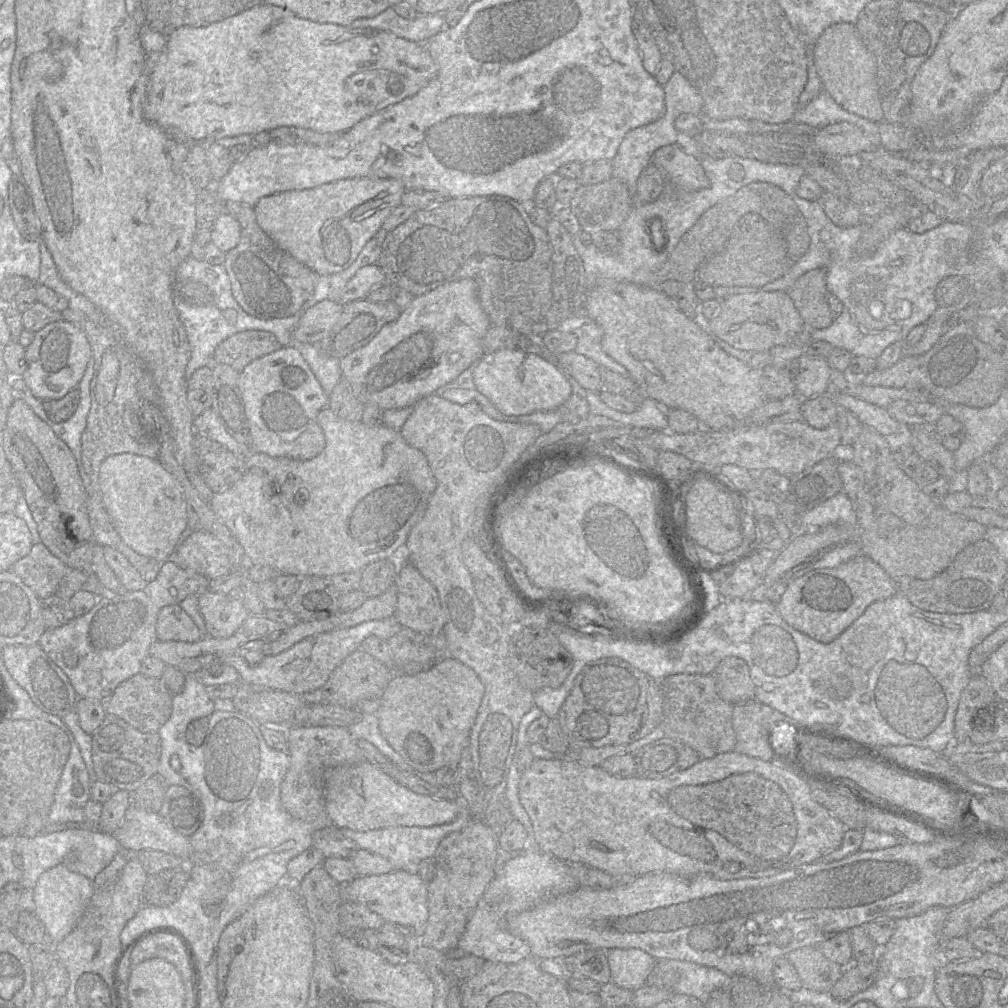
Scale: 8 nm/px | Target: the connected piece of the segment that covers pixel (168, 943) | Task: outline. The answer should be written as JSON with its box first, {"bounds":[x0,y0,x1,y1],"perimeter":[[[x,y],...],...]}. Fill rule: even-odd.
{"bounds":[130,933,191,998],"perimeter":[[[156,933],[146,936],[134,946],[130,963],[134,968],[139,963],[151,958],[164,959],[174,965],[180,976],[182,973],[187,998],[187,990],[191,990],[191,970],[181,941],[170,934]]]}

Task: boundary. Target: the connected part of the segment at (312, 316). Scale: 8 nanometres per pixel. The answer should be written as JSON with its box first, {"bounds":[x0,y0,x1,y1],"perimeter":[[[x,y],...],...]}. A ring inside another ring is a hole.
{"bounds":[294,300,343,344],"perimeter":[[[324,300],[306,309],[294,329],[295,340],[314,344],[324,339],[338,322],[343,312],[341,303]]]}

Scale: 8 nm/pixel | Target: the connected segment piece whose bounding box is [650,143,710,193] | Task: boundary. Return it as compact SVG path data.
M676 143L660 147L651 162L663 173L666 184L684 192L695 192L709 187L699 157L686 153Z

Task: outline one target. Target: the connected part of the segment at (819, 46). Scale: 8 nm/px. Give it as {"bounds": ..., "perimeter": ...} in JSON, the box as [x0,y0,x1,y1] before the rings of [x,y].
{"bounds":[813,22,883,121],"perimeter":[[[839,22],[827,27],[813,45],[814,64],[831,97],[844,109],[871,121],[883,120],[874,56],[863,43],[855,24]]]}

